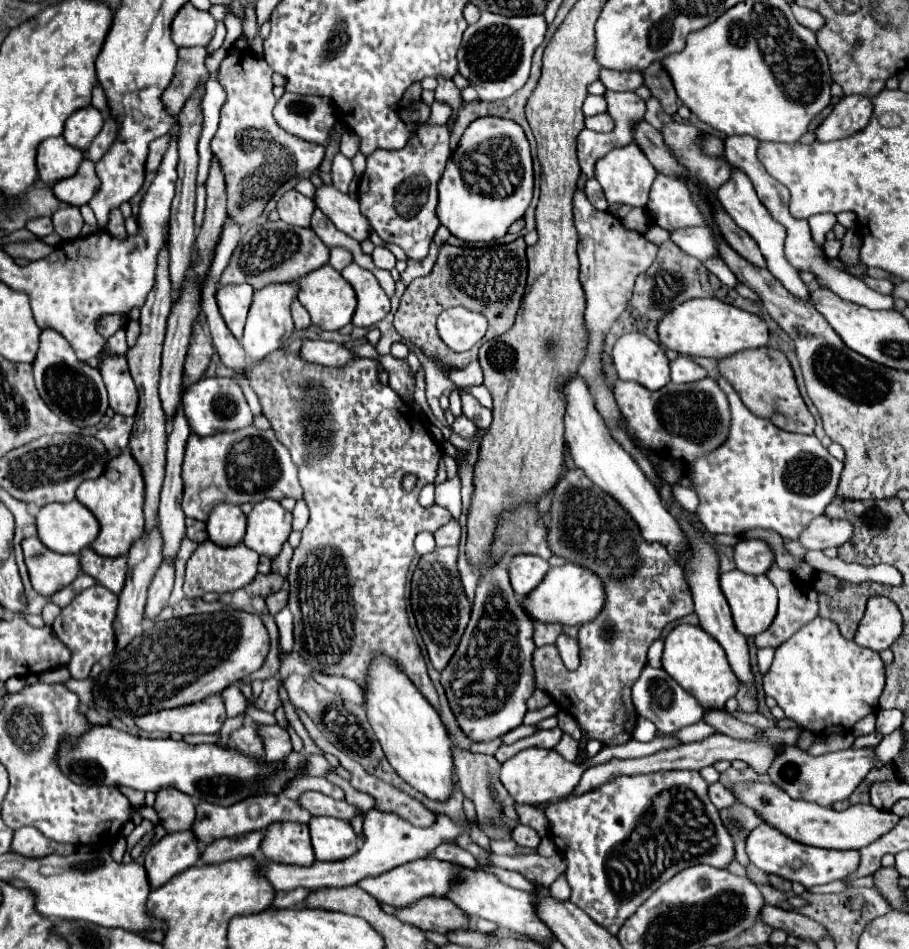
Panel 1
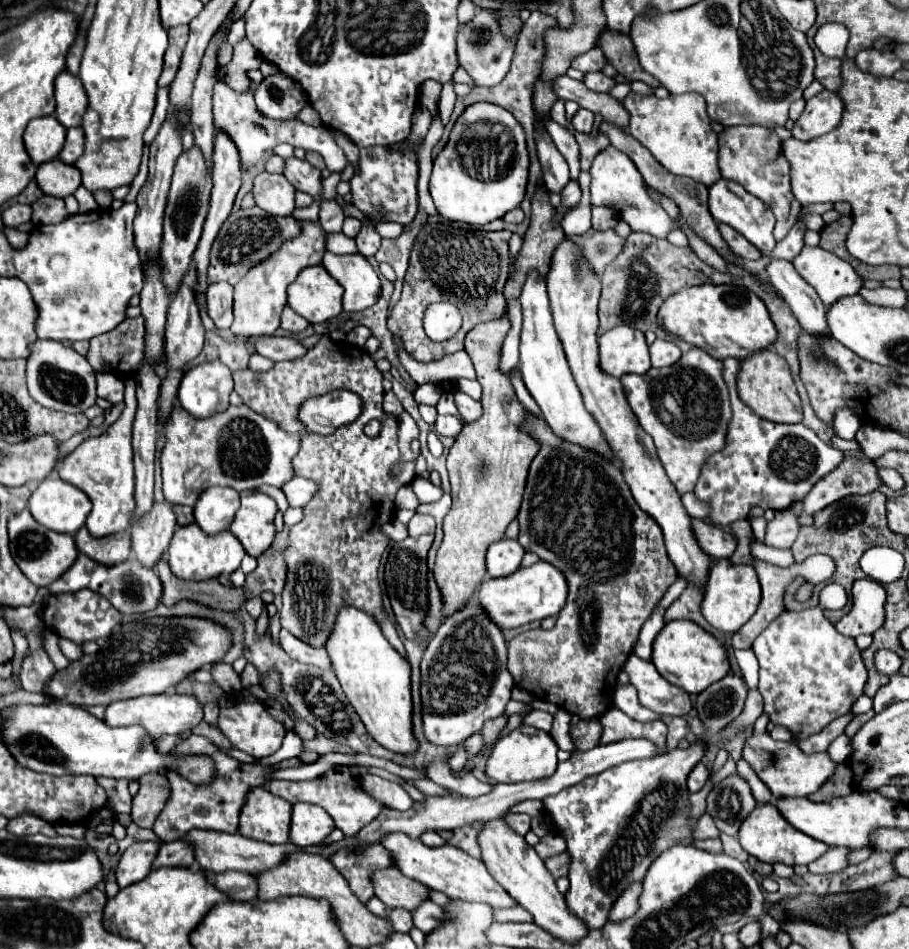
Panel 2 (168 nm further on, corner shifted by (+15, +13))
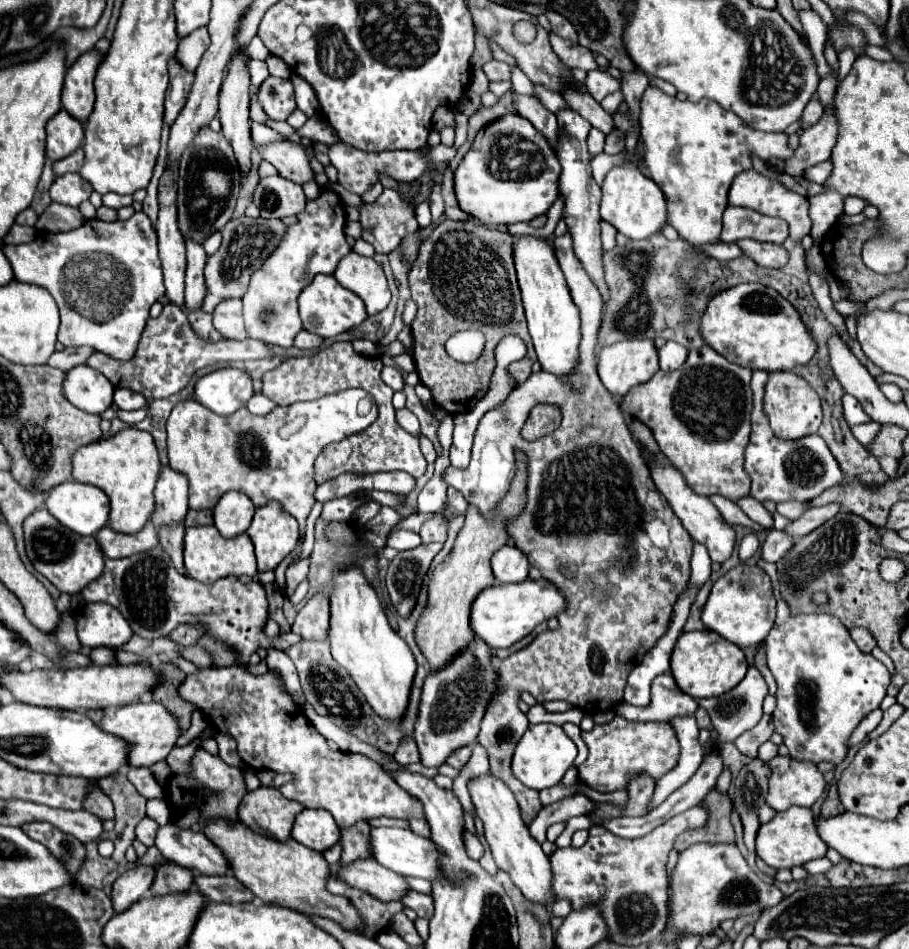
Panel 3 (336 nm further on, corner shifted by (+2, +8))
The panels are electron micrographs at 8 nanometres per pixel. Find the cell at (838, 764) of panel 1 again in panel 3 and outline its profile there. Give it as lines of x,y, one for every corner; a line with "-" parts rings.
776,756
768,760
768,764
772,776
766,804
776,812
788,810
790,806
810,808
822,796
826,782
814,764
802,764
788,756

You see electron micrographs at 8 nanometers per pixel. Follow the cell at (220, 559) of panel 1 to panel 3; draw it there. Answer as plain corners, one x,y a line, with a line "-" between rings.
194,526
186,528
184,540
184,568
186,574
202,584
212,584
224,576
254,576
256,574
256,556
254,544
248,534
240,534
236,538
224,538
216,530
216,526

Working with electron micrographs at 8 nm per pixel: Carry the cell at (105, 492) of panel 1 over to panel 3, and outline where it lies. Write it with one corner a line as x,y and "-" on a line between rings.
124,428
110,438
80,446
72,454
72,476
76,482
88,482
102,488
110,498
110,526
124,534
136,534
154,512
154,486
160,474
160,460
150,432

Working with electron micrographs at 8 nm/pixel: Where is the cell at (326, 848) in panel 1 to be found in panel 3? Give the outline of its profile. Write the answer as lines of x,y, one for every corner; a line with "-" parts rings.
302,810
292,826
292,838
300,844
324,852
338,842
340,828
326,810

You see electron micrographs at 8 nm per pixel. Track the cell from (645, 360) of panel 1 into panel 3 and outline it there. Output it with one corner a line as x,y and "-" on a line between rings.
624,340
598,352
598,376
602,384
622,398
632,386
650,380
658,372
658,352
650,340

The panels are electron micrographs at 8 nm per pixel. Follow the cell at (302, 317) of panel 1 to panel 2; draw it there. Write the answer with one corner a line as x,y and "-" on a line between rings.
285,305
283,313
281,313
281,327
283,327
285,331
299,333
299,331
303,331
307,325
309,325
309,323
307,323
301,315
297,315
291,307
287,307
287,305

